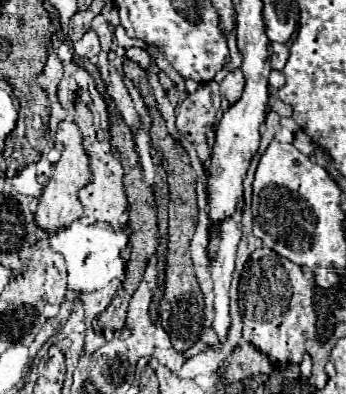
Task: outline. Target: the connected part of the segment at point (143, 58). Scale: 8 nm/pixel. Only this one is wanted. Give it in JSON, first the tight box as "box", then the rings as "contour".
{"box":[126,47,150,69],"contour":[[[138,47],[126,49],[126,57],[132,59],[132,61],[136,61],[142,69],[148,69],[148,65],[150,65],[150,55],[144,49],[138,49]]]}

